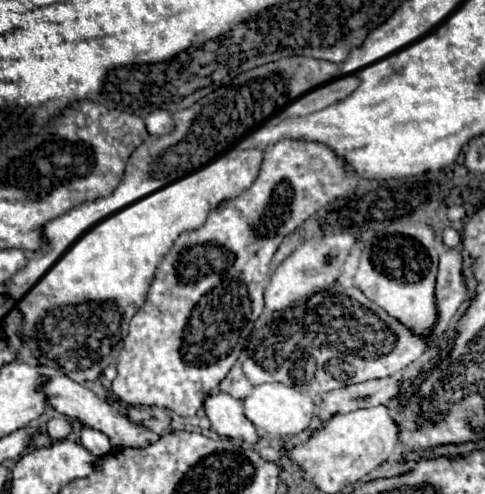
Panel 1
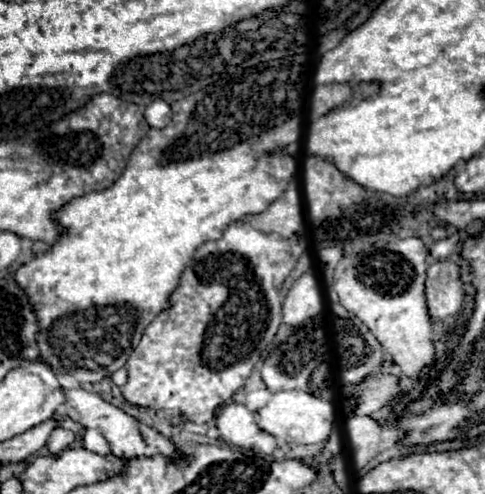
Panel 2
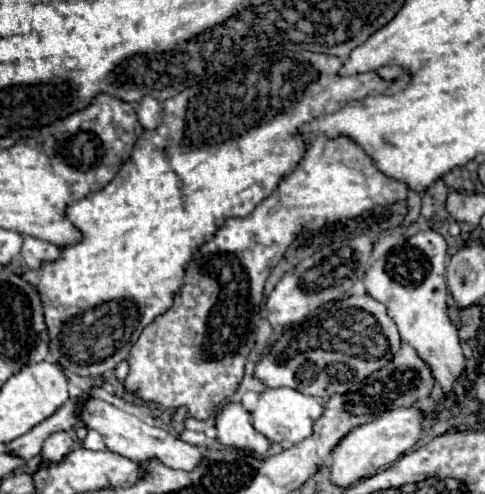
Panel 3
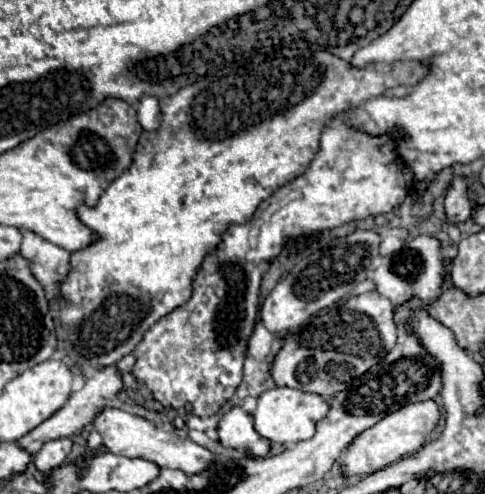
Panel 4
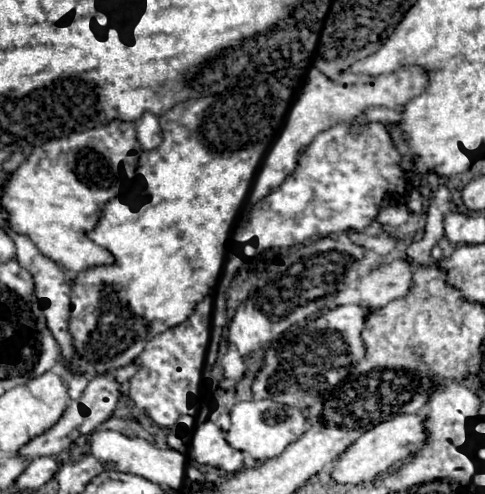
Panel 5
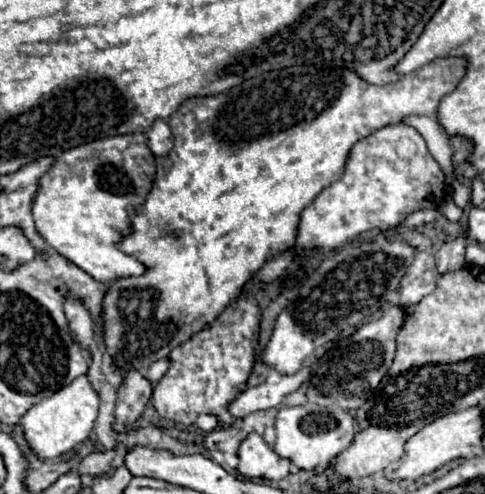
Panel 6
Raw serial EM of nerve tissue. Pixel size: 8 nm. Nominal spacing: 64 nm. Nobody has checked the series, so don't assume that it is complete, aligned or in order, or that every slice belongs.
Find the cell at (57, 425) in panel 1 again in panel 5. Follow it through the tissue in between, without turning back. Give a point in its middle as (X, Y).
(42, 470)

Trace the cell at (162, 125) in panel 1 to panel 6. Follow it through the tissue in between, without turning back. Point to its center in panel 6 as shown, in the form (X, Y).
(161, 140)

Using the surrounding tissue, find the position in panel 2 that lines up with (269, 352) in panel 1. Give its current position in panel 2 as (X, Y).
(286, 360)

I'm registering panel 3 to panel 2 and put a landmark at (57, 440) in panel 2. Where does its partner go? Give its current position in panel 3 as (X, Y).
(57, 440)

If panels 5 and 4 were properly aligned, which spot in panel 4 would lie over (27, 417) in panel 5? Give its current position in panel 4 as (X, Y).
(39, 402)

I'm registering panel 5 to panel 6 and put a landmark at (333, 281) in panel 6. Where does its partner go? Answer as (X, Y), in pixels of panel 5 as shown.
(289, 274)

